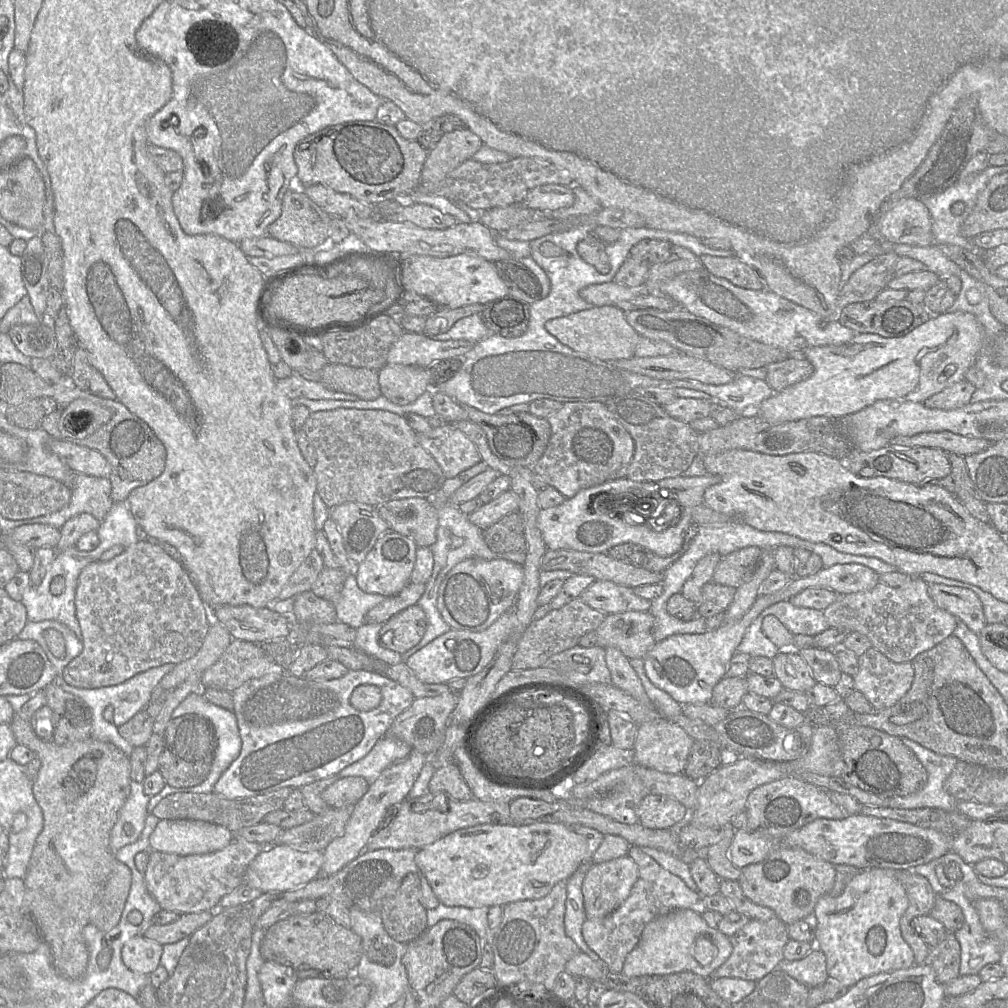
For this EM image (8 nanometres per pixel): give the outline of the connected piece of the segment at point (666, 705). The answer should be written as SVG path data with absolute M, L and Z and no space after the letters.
M643 658L629 659L629 662L640 678L658 714L670 721L678 717L682 713L682 705L676 702L667 692L659 689L650 681L645 672Z

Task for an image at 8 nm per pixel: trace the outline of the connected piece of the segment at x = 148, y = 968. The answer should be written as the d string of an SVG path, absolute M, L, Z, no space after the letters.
M136 935L124 944L121 957L130 970L149 976L160 965L162 952L161 944L144 935Z

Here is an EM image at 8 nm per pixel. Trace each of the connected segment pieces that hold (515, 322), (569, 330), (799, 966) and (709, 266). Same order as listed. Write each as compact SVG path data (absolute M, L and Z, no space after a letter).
M507 296L484 304L480 314L489 333L505 338L519 337L528 329L530 304Z
M594 306L565 317L551 319L545 324L547 331L571 349L604 361L635 357L640 335L628 323L625 312L616 306Z
M816 947L802 959L794 961L783 960L778 968L809 988L824 985L829 977L826 957Z
M699 256L704 268L711 274L724 278L732 284L749 290L762 291L766 286L756 271L737 257Z

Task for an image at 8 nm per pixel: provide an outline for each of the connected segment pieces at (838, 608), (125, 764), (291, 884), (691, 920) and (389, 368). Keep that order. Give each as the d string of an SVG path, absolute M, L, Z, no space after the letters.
M912 577L907 585L900 588L879 582L868 591L839 595L835 602L823 610L823 614L829 627L863 634L870 640L872 647L895 663L911 662L918 654L932 649L953 634L958 621L935 604L928 593L928 584L919 577Z
M18 712L9 725L17 743L31 749L41 762L33 781L33 793L43 813L43 828L35 840L23 879L26 905L42 940L49 945L56 972L67 979L79 979L85 974L89 959L82 932L90 923L91 911L101 897L116 859L110 848L110 833L130 792L130 757L114 744L93 737L65 745L43 740L36 735L31 722L23 719Z
M284 844L265 845L249 864L244 883L263 893L284 893L301 887L321 874L322 851L303 852Z
M676 909L646 924L638 944L626 956L621 973L636 977L691 971L709 979L729 958L732 950L729 937L710 927L701 914L691 909Z
M386 364L378 371L378 380L382 395L397 405L409 404L431 389L428 367Z

